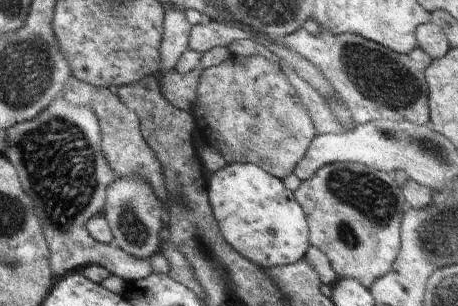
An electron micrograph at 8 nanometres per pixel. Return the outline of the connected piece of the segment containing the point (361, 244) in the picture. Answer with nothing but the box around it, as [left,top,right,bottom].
[294,162,410,290]

